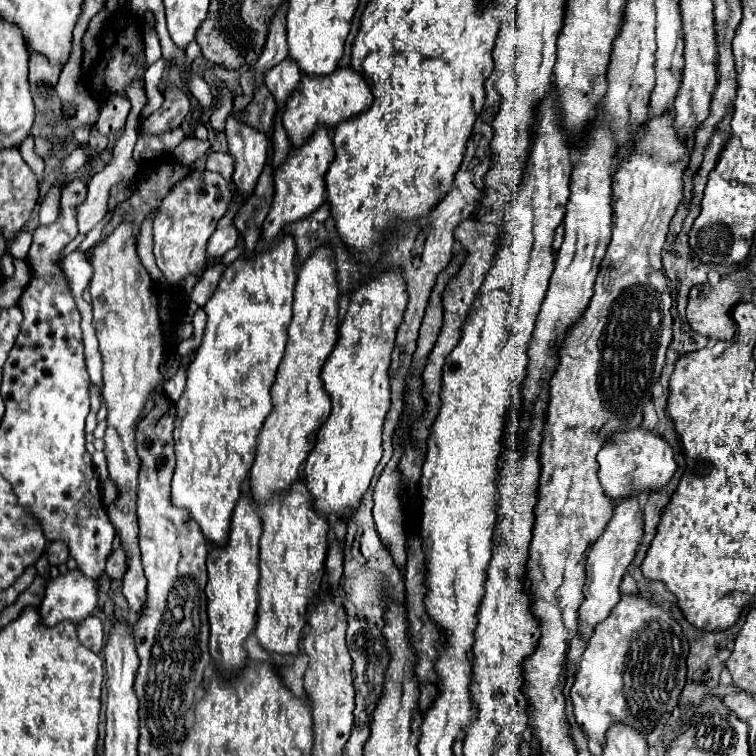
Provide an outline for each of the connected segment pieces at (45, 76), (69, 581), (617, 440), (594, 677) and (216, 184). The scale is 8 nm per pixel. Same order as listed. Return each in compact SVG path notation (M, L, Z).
M31 55L31 59L29 59L29 79L33 81L33 83L37 83L37 81L45 81L45 83L49 83L49 85L55 85L57 83L57 77L59 77L59 67L51 67L49 63L47 63L47 59L43 57L43 55Z
M73 569L47 585L45 597L39 605L39 619L45 627L53 627L61 621L77 625L81 619L87 619L95 607L97 583L87 579L79 569Z
M635 427L633 431L619 431L605 443L605 447L597 455L599 461L599 481L609 497L615 501L637 495L639 491L659 491L667 485L677 465L673 461L671 445L657 435L655 431L647 431L645 427Z
M621 593L621 601L609 617L593 629L587 647L581 655L571 701L575 719L589 739L605 741L605 731L611 723L623 721L635 729L649 733L667 723L685 685L689 643L661 605L643 599L641 595Z
M193 171L181 183L177 183L163 199L153 219L153 253L157 267L165 275L167 283L177 285L189 275L201 275L207 269L207 243L217 227L217 219L225 215L233 197L231 183L219 173Z

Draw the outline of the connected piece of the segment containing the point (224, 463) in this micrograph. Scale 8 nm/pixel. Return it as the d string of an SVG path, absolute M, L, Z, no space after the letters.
M285 237L251 261L239 257L235 263L227 265L213 297L205 305L205 335L193 363L187 369L187 387L177 401L173 431L177 465L171 481L171 503L187 511L189 517L201 527L207 543L217 547L227 545L229 541L231 517L243 493L243 481L247 479L257 453L257 435L261 433L269 411L273 411L269 389L275 381L275 371L283 359L287 343L295 281L295 243L291 237Z

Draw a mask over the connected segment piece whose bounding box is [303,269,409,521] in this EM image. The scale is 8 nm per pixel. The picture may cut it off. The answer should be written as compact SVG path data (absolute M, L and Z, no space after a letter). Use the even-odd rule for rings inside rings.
M395 269L365 281L351 295L347 315L339 327L339 341L321 371L331 399L331 415L317 431L317 441L303 465L303 475L313 497L313 509L327 519L337 517L347 521L355 515L381 459L381 429L391 395L387 371L395 331L407 299L405 281Z

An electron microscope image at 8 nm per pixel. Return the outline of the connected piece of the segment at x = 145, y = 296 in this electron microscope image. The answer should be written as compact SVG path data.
M131 223L119 225L99 247L93 251L91 265L95 269L91 279L93 297L93 327L99 339L99 351L103 357L103 401L107 407L107 431L105 431L105 457L109 479L117 485L117 499L107 505L107 515L121 537L121 549L127 555L127 571L123 577L123 595L129 601L133 613L141 611L145 601L145 575L137 545L137 473L141 459L137 459L135 431L143 407L155 387L163 381L159 371L163 359L163 333L157 313L157 297L153 291L153 281L145 267L141 265L135 249L135 237L131 233Z

